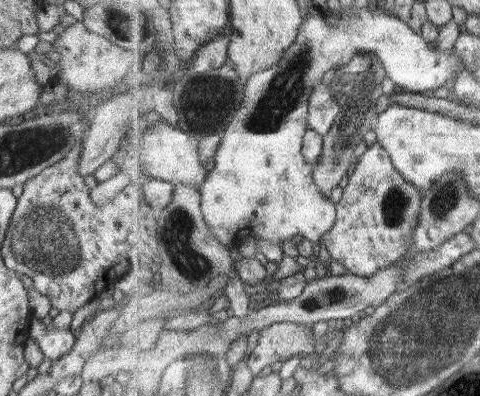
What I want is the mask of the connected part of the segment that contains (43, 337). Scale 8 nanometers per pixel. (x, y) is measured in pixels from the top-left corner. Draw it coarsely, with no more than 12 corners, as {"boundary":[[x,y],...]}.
{"boundary":[[36,318],[29,337],[43,355],[60,360],[70,352],[76,334],[70,329],[47,327]]}

